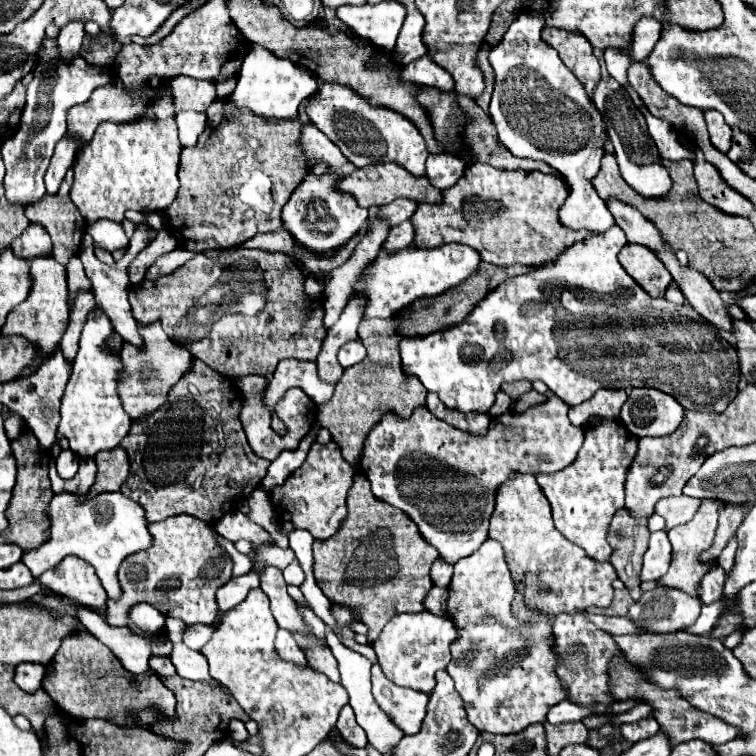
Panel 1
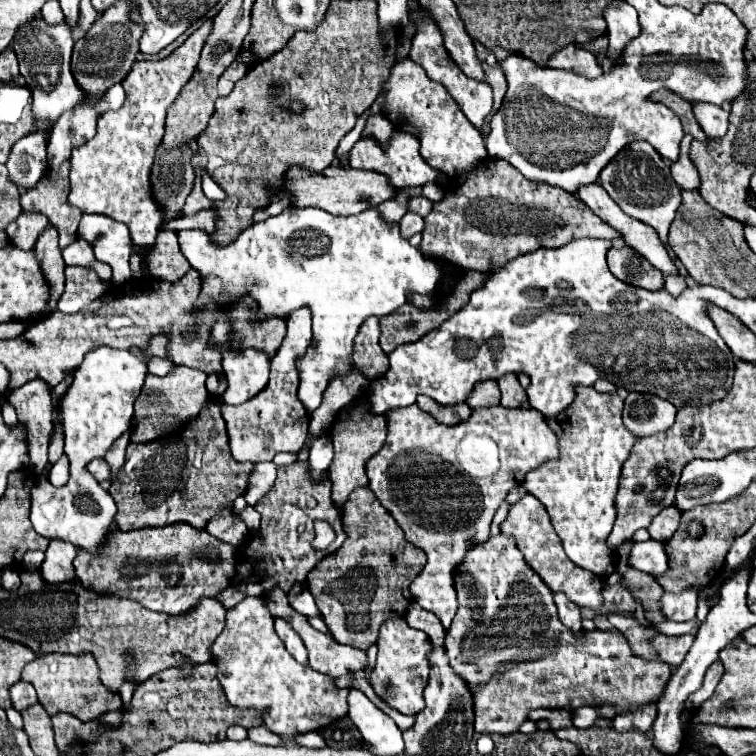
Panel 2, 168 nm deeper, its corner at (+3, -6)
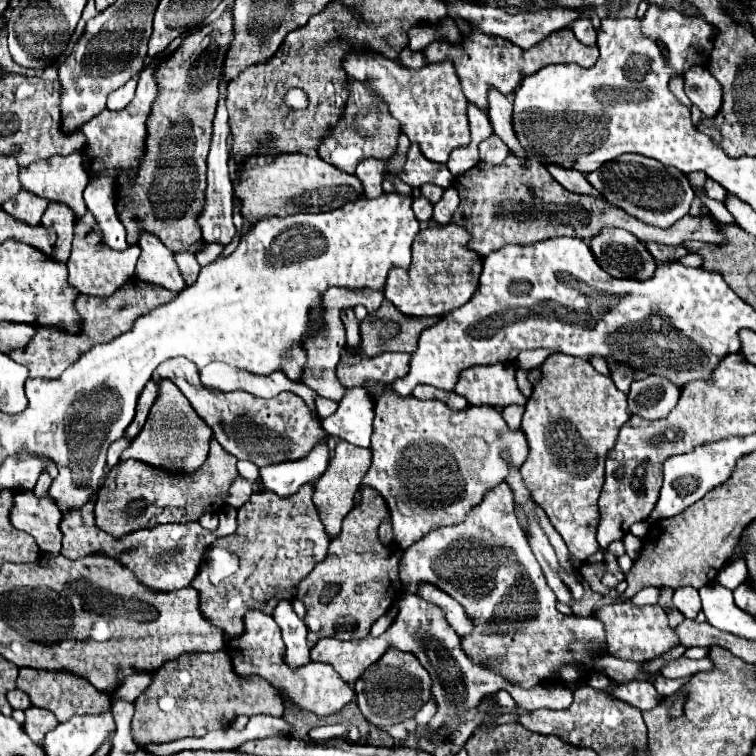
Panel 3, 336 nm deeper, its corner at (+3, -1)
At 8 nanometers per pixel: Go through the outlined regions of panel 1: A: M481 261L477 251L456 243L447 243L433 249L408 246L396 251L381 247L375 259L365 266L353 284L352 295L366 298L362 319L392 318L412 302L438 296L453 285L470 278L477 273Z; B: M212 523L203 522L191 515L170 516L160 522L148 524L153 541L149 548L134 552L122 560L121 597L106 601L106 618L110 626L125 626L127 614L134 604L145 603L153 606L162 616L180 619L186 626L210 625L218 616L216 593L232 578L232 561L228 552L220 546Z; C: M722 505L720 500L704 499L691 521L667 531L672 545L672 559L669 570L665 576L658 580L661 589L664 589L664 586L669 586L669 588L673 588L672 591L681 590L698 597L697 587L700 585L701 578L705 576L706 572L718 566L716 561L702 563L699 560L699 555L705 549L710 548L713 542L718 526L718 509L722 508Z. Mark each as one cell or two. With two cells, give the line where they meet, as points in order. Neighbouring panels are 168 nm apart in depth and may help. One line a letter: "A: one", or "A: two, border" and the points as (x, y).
A: one
B: one
C: one

